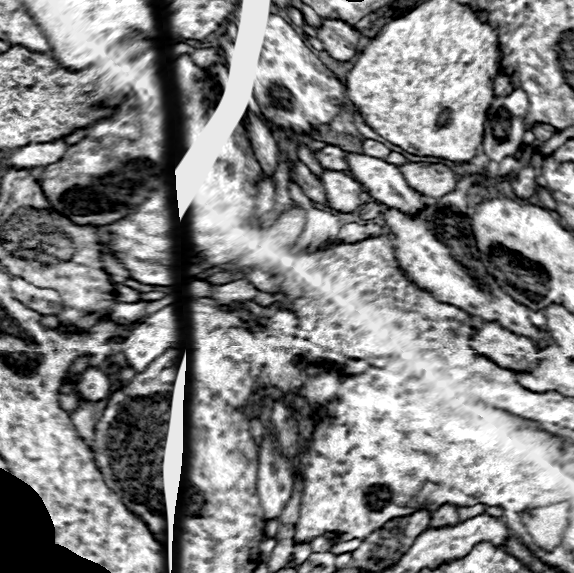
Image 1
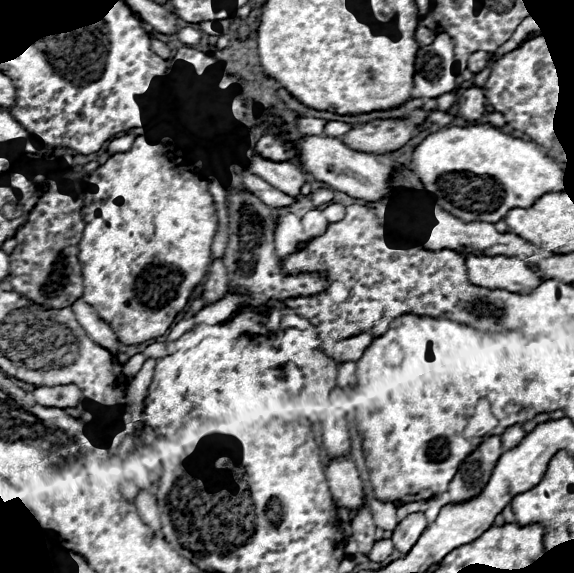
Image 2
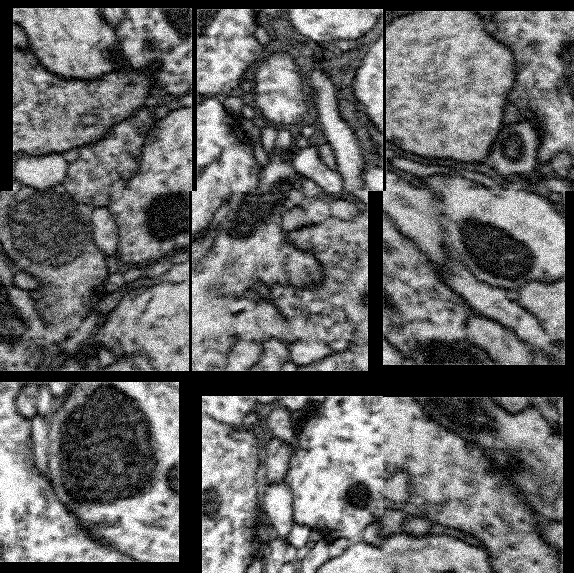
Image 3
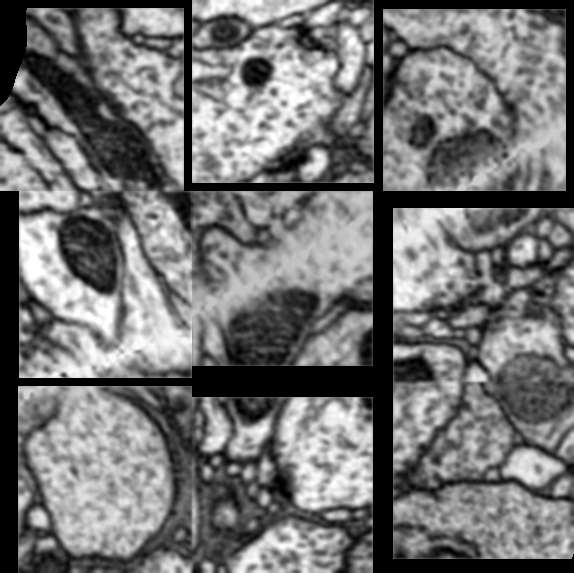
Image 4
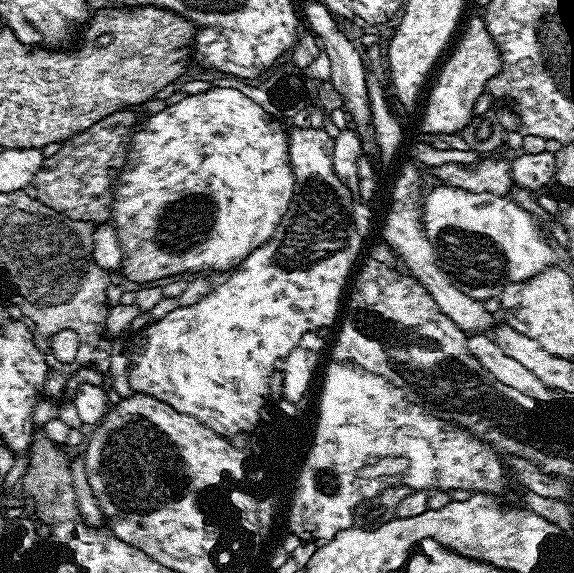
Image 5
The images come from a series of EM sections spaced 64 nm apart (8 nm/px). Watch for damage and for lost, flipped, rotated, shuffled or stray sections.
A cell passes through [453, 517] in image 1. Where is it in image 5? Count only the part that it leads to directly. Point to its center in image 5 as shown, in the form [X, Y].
[416, 505]

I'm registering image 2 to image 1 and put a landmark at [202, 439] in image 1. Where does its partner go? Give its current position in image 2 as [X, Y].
[272, 451]

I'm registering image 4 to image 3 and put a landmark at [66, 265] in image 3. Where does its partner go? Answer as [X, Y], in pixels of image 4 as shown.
[522, 361]

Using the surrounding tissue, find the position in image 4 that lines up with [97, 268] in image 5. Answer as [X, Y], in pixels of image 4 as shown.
[487, 373]

